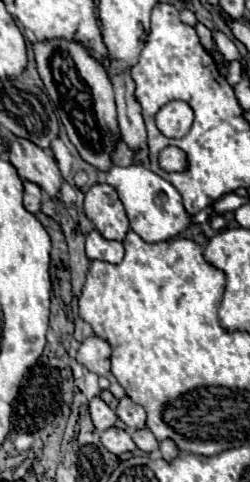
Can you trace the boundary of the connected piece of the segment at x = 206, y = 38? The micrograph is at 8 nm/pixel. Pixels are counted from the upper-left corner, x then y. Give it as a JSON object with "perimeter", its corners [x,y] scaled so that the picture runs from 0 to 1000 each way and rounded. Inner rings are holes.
{"perimeter":[[[792,46],[784,50],[784,66],[792,66],[792,75],[800,75],[800,87],[808,87],[808,95],[840,108],[848,104],[848,95],[856,95],[856,87],[848,87],[848,71],[840,71],[840,62],[808,50],[808,46]]]}

